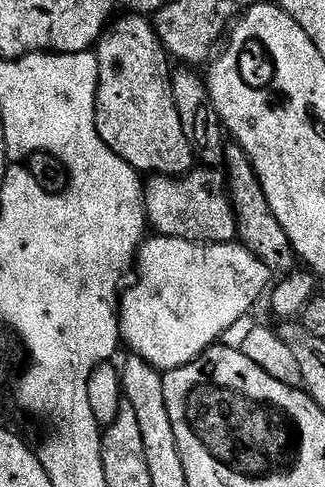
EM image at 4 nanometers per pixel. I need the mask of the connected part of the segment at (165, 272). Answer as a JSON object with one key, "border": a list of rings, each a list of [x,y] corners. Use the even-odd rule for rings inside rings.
{"border":[[[156,235],[146,239],[142,243],[138,251],[138,256],[135,260],[135,275],[137,278],[133,286],[124,291],[122,299],[119,303],[119,320],[121,328],[121,336],[124,345],[129,346],[130,350],[136,357],[147,360],[153,367],[162,372],[174,370],[177,367],[186,366],[187,363],[196,361],[201,357],[202,352],[214,345],[222,336],[227,328],[236,326],[262,296],[263,292],[268,291],[272,283],[273,271],[269,266],[263,264],[258,257],[255,257],[248,249],[242,246],[239,242],[219,242],[219,243],[199,243],[187,240],[179,240],[175,237],[163,237]]]}

